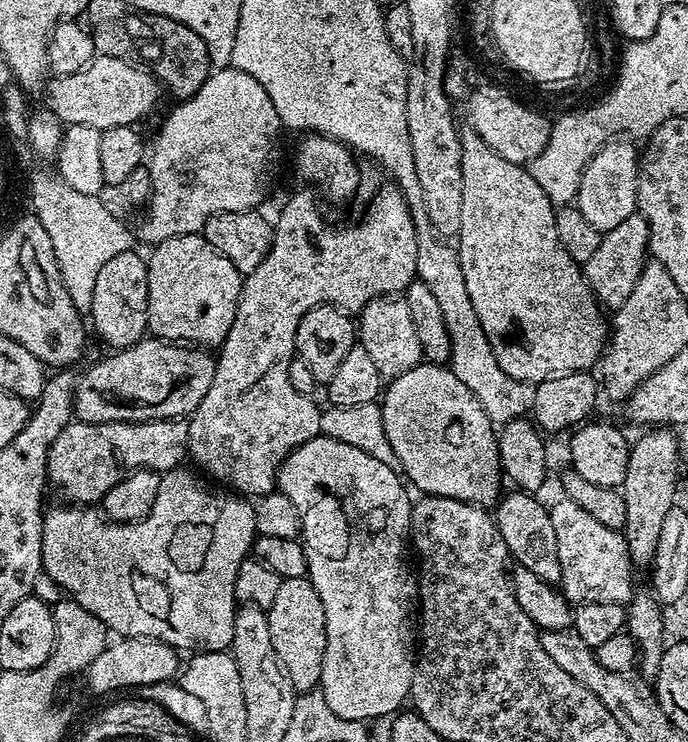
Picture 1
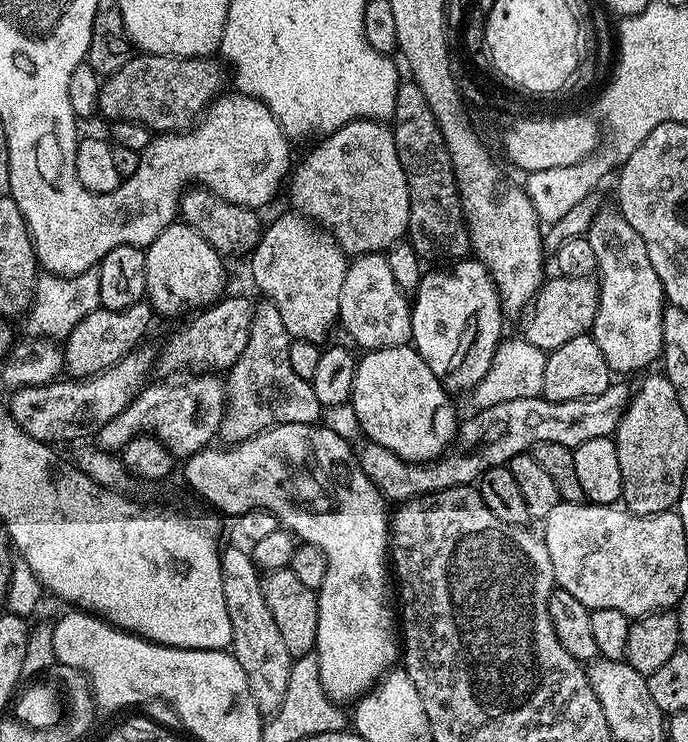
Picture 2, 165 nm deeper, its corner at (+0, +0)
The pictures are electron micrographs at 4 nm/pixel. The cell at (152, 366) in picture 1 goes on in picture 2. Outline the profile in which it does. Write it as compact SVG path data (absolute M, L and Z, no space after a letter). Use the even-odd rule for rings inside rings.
M226 296L197 311L193 315L197 316L185 328L169 338L164 353L158 356L159 371L160 368L164 371L161 373L220 374L232 368L238 358L242 358L242 350L246 350L246 342L250 342L254 304L244 296Z

